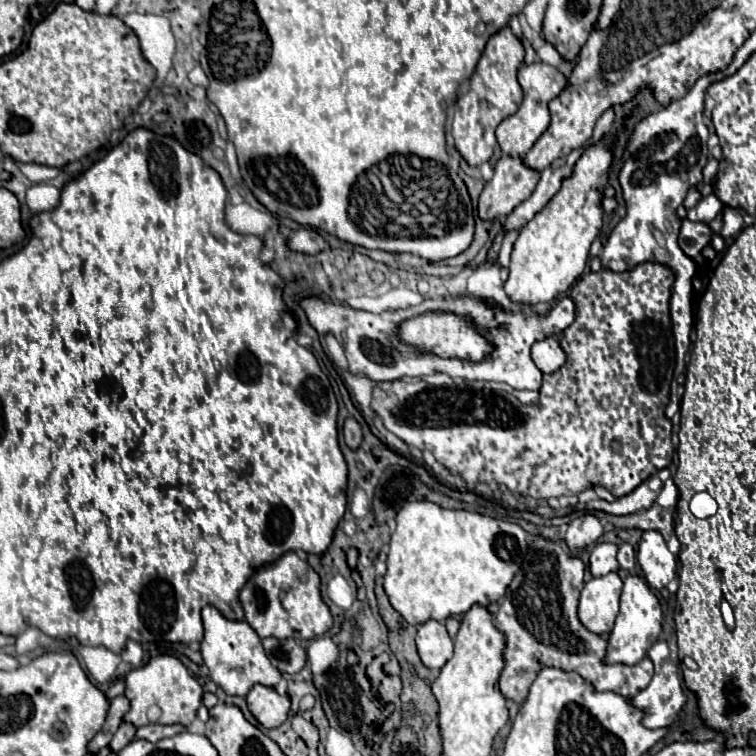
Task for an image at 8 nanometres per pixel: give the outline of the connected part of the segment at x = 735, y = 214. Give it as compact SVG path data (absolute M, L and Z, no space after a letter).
M725 207L725 227L720 232L723 237L737 235L744 228L744 225L743 217L741 217L741 213L737 209Z

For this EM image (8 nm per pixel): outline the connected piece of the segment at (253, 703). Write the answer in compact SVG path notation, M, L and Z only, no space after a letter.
M255 685L247 695L249 711L267 729L275 729L287 719L289 705L287 695L279 695L275 689L263 685Z

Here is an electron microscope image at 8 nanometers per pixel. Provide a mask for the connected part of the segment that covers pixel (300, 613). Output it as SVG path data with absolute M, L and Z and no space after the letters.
M293 551L285 553L275 563L259 567L241 589L239 599L245 609L245 621L257 631L261 639L291 637L291 639L309 641L309 639L325 635L333 625L331 611L321 599L319 575L311 569L309 563L299 559L297 553Z

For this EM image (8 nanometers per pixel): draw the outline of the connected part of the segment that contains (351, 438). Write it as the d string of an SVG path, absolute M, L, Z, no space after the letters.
M345 419L345 423L343 423L343 439L345 439L345 443L347 443L347 447L351 447L351 449L357 449L359 445L361 445L361 441L363 441L363 435L361 435L361 427L359 427L359 423L355 421L355 419Z

